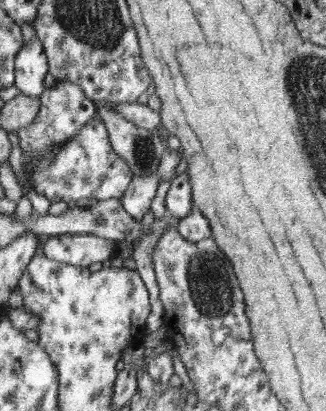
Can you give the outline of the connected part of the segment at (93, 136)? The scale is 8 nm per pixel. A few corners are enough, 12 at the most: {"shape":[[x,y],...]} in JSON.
{"shape":[[98,114],[35,159],[33,187],[72,206],[119,199],[134,174]]}

